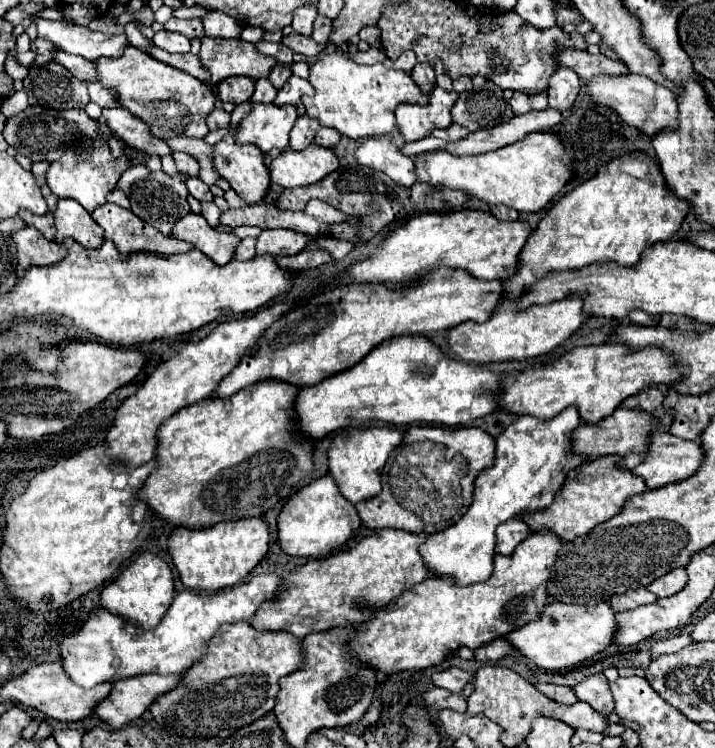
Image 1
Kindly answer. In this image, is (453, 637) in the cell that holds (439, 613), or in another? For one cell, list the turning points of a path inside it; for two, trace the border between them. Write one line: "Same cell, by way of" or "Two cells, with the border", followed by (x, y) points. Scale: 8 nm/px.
Same cell, by way of (445, 624)

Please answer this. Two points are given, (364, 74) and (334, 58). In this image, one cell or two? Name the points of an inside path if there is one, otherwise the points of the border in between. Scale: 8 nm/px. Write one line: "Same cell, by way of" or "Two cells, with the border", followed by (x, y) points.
Same cell, by way of (351, 80)

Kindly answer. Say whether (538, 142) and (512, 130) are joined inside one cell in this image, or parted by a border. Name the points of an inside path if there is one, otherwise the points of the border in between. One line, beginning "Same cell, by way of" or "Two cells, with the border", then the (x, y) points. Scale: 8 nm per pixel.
Two cells, with the border (442, 150), (454, 156), (480, 155), (515, 143), (515, 141), (520, 141), (527, 133), (550, 130)

